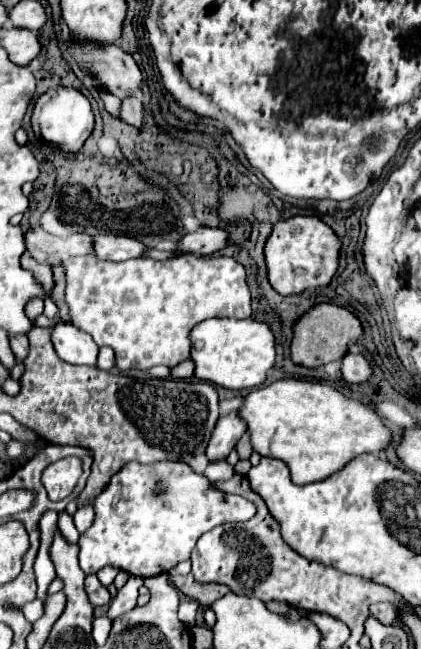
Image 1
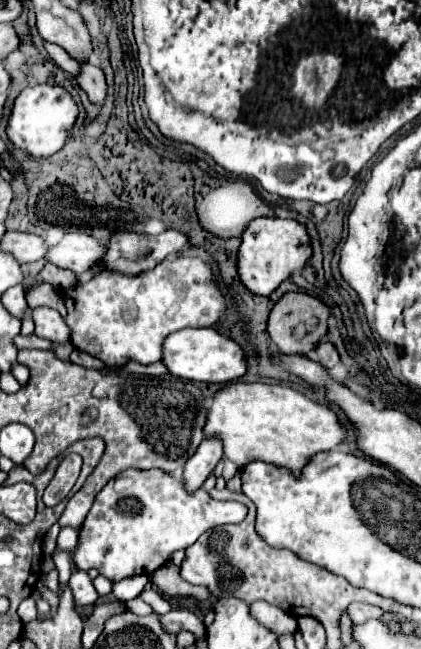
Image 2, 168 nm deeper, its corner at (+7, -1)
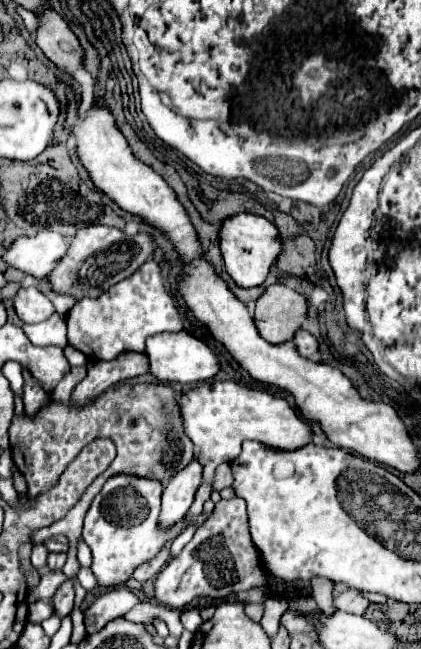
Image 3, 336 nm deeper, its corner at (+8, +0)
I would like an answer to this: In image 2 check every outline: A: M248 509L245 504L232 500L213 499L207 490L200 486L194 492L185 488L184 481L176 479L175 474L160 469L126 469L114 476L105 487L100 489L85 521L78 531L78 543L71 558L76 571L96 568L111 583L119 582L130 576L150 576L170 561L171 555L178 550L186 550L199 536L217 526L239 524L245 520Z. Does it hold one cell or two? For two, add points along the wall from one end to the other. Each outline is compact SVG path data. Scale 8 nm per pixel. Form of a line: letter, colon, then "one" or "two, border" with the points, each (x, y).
A: one

